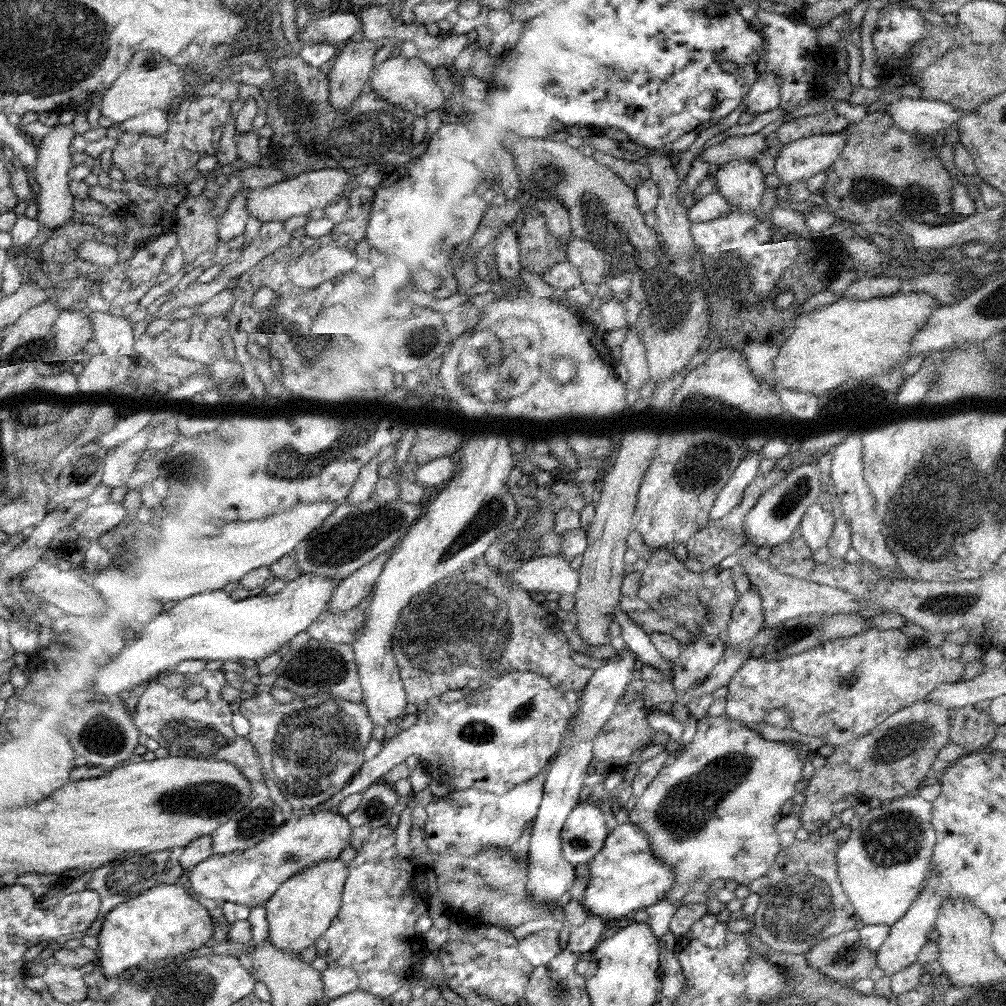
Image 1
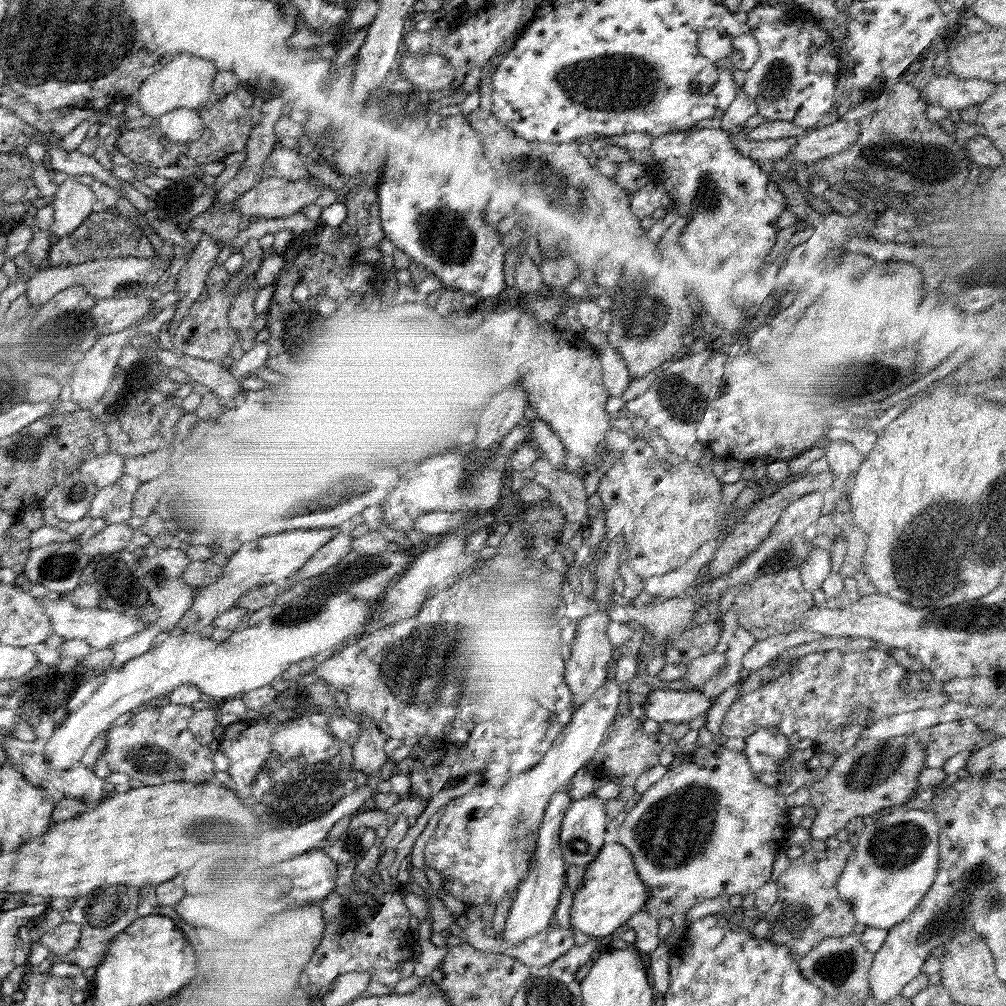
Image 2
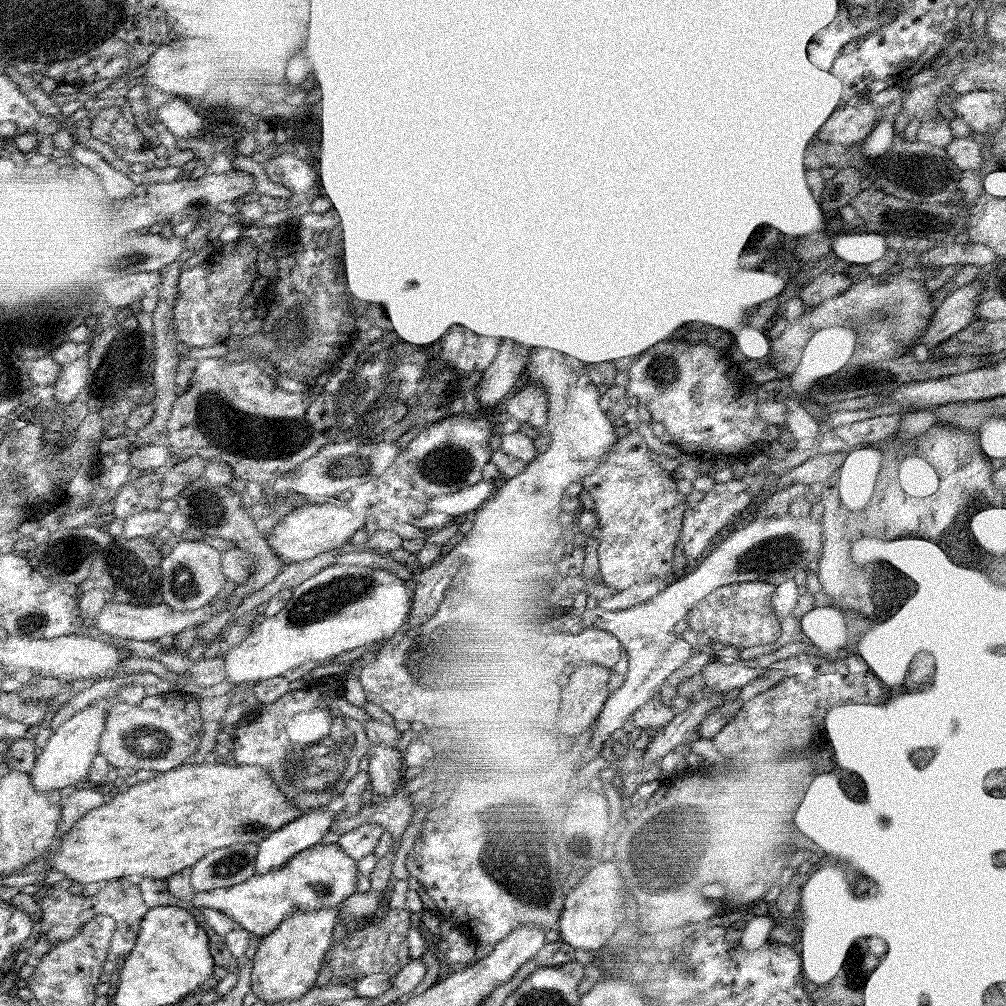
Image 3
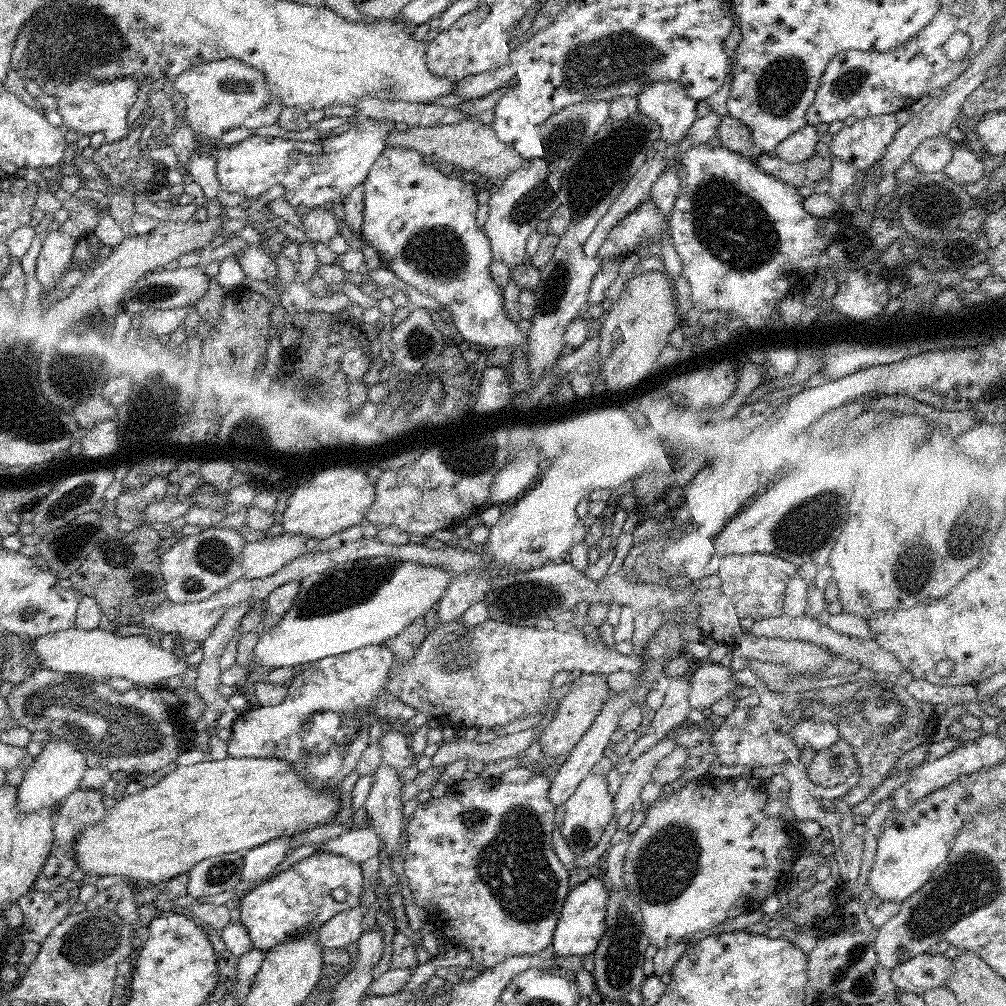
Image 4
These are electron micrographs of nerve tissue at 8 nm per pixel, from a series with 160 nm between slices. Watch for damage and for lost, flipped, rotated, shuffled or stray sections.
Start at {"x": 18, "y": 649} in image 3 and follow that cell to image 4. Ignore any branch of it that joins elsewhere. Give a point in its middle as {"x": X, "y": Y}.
{"x": 97, "y": 653}

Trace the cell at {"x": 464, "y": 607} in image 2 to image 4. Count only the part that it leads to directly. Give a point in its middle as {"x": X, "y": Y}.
{"x": 492, "y": 675}

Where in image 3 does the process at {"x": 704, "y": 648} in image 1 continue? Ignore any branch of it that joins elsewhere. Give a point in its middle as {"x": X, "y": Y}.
{"x": 721, "y": 677}

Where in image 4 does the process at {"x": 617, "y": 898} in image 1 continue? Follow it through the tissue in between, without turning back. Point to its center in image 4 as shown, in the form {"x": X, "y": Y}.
{"x": 582, "y": 924}

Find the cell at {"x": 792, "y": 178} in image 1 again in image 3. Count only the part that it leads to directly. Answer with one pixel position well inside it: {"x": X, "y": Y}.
{"x": 852, "y": 126}

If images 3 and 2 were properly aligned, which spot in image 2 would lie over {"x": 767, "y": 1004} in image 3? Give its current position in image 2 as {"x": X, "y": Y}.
{"x": 769, "y": 992}

